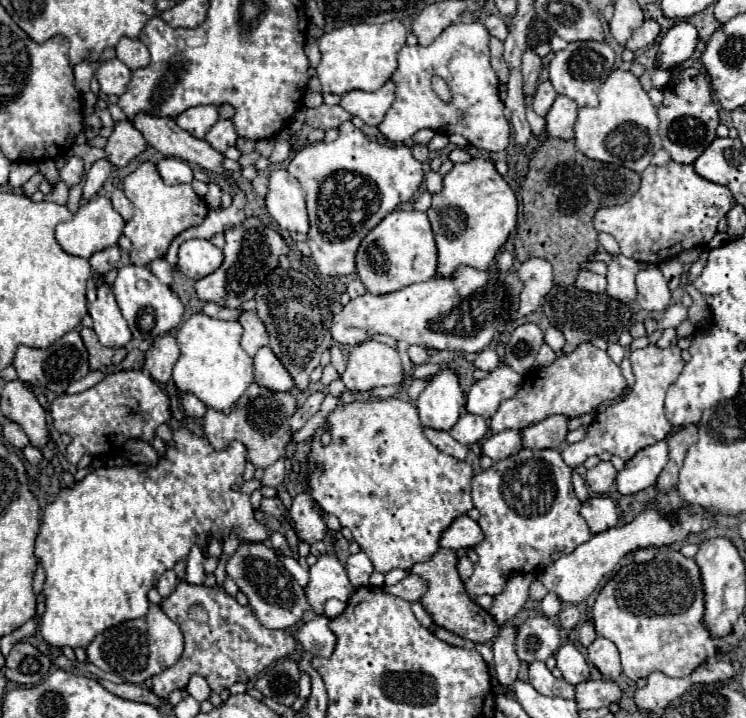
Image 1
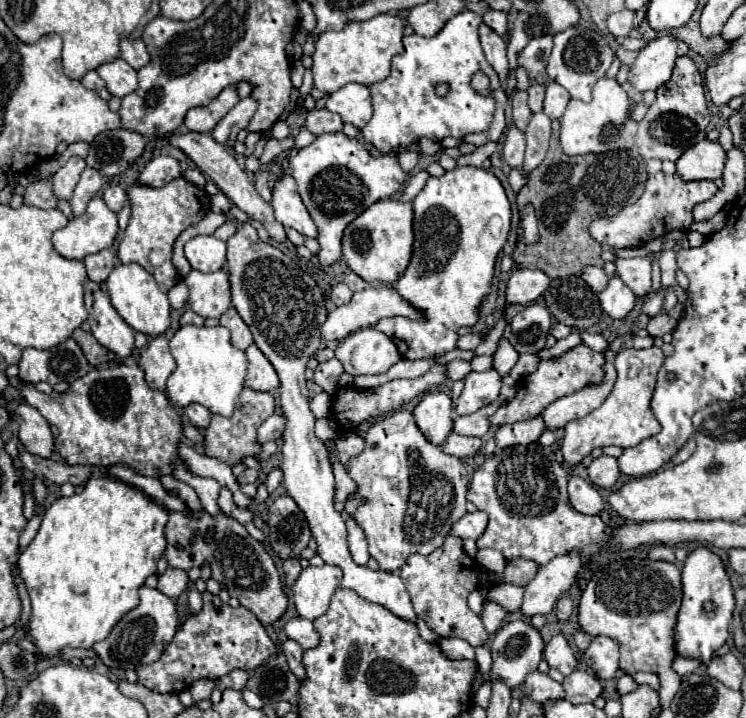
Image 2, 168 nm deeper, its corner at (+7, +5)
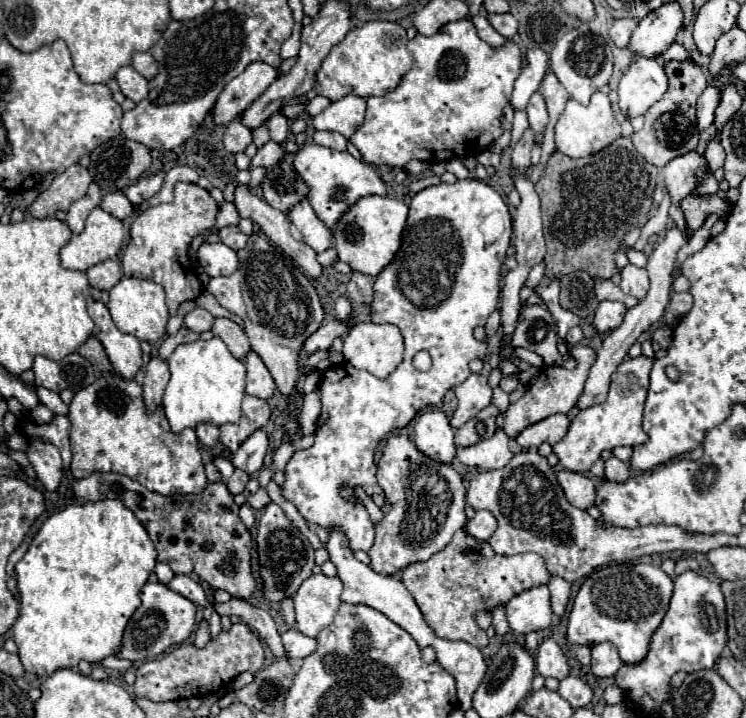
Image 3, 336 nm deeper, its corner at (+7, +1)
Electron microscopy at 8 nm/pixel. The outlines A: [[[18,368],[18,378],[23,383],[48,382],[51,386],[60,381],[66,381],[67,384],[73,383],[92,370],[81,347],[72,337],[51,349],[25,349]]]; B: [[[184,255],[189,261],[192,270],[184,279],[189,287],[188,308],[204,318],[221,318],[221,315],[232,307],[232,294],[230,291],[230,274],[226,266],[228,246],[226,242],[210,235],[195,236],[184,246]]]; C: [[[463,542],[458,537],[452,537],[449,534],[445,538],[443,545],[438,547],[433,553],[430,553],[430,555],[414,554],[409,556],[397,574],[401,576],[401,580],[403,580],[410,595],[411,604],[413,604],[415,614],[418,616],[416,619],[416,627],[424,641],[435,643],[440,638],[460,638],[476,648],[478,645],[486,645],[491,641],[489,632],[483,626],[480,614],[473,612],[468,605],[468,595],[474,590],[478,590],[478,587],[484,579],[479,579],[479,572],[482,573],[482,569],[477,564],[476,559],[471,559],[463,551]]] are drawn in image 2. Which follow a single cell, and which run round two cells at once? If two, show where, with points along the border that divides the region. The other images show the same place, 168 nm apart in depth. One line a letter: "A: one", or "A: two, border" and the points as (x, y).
A: one
B: two, border (225, 266), (223, 265), (217, 270), (206, 272), (195, 268), (192, 269)
C: two, border (418, 617), (420, 616), (439, 638)

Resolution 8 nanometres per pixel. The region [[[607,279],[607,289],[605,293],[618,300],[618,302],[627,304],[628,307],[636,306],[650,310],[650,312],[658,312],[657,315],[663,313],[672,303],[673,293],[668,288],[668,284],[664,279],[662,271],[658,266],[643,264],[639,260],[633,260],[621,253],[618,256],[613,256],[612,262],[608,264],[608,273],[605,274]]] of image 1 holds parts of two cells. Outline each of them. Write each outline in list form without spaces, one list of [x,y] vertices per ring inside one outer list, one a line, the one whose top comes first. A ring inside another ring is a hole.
[[[621,253],[613,256],[612,262],[608,264],[608,273],[605,274],[607,279],[605,293],[613,300],[627,304],[628,307],[635,306],[637,297],[635,278],[642,269],[653,266],[628,258]]]
[[[658,266],[642,269],[635,278],[635,286],[637,288],[636,308],[640,306],[644,310],[658,312],[657,315],[660,315],[673,301],[673,298],[670,298],[673,293],[669,290]]]

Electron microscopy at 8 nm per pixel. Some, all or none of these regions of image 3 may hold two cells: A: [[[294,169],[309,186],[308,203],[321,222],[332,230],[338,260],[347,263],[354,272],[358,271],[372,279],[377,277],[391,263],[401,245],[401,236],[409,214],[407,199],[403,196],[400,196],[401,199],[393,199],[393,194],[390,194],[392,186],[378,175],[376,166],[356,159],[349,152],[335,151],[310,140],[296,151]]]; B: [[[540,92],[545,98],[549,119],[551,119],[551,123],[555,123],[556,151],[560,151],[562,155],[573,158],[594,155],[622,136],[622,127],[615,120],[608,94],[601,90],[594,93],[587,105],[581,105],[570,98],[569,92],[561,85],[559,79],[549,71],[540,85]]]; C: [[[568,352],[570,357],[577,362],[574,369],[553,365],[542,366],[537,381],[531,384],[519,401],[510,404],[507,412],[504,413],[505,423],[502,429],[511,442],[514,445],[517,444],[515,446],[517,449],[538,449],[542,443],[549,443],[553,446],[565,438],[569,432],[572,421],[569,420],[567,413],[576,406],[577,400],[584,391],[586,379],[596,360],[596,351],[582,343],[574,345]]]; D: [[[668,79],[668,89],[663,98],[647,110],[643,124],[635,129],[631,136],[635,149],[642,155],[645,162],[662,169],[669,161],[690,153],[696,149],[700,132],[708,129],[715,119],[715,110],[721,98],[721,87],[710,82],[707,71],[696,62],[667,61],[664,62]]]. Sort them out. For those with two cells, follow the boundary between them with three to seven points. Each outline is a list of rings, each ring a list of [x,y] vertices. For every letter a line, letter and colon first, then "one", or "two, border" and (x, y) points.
A: two, border (390, 194), (367, 194), (361, 196), (339, 217), (331, 227), (332, 229)
B: two, border (570, 98), (565, 103), (564, 109), (555, 123)
C: two, border (566, 414), (564, 412), (557, 412), (534, 422), (527, 426), (513, 441)
D: two, border (709, 81), (696, 99), (695, 104), (696, 127), (700, 131)

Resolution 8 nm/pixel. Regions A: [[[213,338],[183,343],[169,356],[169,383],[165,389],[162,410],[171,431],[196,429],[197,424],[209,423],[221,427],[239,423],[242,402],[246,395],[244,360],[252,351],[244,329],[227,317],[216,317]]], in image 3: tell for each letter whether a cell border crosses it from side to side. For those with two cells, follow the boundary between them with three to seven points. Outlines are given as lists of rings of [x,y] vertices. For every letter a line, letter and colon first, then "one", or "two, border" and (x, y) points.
A: two, border (213, 336), (217, 336), (236, 358), (243, 361)

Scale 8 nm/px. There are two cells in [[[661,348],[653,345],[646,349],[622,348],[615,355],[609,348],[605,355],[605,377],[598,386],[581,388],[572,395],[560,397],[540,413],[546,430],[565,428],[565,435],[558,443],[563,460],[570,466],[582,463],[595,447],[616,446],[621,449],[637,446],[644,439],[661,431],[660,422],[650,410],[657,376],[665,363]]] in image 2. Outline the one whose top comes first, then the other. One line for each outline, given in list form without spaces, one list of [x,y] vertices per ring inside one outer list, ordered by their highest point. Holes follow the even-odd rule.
[[[653,345],[646,349],[634,347],[622,348],[614,359],[617,377],[613,390],[605,402],[597,409],[590,411],[585,417],[575,419],[565,426],[565,435],[558,443],[563,453],[563,460],[570,466],[582,463],[582,459],[590,455],[595,447],[616,446],[621,449],[637,446],[644,439],[657,435],[661,431],[660,422],[650,410],[650,400],[653,399],[657,376],[665,363],[665,355],[661,348]]]
[[[608,348],[604,352],[605,355],[605,377],[598,386],[589,386],[581,388],[572,395],[560,397],[553,403],[550,403],[540,413],[541,418],[545,422],[546,430],[555,431],[563,429],[567,423],[585,417],[593,409],[597,409],[605,402],[617,377],[614,366],[616,355]]]

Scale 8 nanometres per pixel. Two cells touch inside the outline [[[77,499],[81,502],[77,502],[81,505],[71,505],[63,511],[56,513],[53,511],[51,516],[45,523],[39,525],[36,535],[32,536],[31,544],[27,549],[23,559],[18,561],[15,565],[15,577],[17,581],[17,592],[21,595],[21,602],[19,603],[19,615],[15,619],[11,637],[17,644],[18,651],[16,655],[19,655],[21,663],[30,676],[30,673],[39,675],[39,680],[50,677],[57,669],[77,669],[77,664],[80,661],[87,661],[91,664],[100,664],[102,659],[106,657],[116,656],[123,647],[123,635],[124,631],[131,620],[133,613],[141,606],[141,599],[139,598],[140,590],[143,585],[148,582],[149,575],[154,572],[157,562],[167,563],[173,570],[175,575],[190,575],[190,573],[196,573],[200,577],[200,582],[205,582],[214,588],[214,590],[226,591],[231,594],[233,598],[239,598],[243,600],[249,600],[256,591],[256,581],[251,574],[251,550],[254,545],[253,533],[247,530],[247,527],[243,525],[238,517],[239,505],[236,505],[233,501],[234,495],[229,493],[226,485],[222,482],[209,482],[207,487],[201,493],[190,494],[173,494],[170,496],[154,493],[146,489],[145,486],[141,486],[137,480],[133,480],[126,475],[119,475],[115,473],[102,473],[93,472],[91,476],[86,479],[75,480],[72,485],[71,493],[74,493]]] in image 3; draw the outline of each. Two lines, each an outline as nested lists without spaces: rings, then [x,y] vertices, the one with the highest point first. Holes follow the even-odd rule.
[[[93,472],[86,479],[75,480],[71,493],[74,493],[81,502],[96,503],[106,499],[119,499],[135,514],[149,534],[157,549],[157,562],[167,563],[175,575],[190,575],[196,573],[200,582],[205,582],[214,590],[226,591],[233,598],[249,600],[256,591],[256,581],[251,574],[251,550],[254,545],[253,533],[247,530],[238,517],[239,505],[233,501],[234,495],[229,493],[222,482],[209,482],[201,493],[173,494],[170,496],[154,493],[141,486],[137,480],[126,475],[115,473]]]
[[[106,499],[96,501],[96,503],[77,503],[81,505],[71,505],[71,507],[63,509],[63,511],[59,511],[59,513],[53,511],[51,516],[44,521],[45,523],[39,525],[40,528],[37,530],[36,535],[32,536],[33,540],[25,555],[23,555],[23,559],[18,561],[14,568],[15,577],[17,577],[17,592],[21,595],[21,602],[19,603],[19,615],[13,623],[10,635],[12,640],[17,644],[16,649],[18,651],[16,655],[19,655],[25,672],[29,676],[30,673],[39,675],[39,680],[50,677],[57,669],[77,669],[77,664],[80,661],[87,661],[87,663],[94,665],[100,664],[100,661],[106,657],[110,657],[111,655],[116,656],[123,647],[124,631],[135,610],[141,606],[142,602],[139,598],[140,590],[148,582],[149,575],[154,572],[157,564],[157,549],[155,549],[155,545],[151,541],[147,530],[145,530],[139,519],[135,517],[135,514],[128,507],[125,507],[125,504],[121,500]]]

